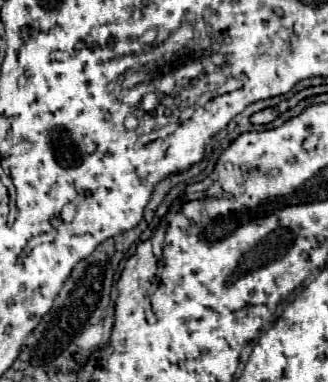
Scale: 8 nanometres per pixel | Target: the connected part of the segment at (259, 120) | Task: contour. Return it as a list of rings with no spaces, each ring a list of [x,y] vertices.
[[[265,108],[265,110],[261,110],[261,112],[255,112],[255,114],[251,116],[251,122],[253,122],[253,124],[269,124],[269,122],[273,122],[277,116],[279,116],[279,110],[277,110],[277,108]]]

